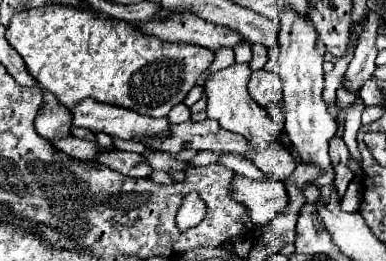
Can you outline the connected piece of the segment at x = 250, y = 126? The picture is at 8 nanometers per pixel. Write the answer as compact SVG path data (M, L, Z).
M233 63L227 69L217 69L207 73L205 77L205 93L207 93L207 117L209 119L217 119L219 125L223 129L241 133L243 137L247 137L251 141L251 145L255 147L251 153L247 153L247 157L259 167L265 169L265 173L271 173L271 177L275 181L285 181L285 177L289 177L295 169L295 159L293 155L279 143L279 133L281 127L267 115L267 111L263 107L259 107L249 91L247 91L247 81L249 81L251 69L247 63Z

